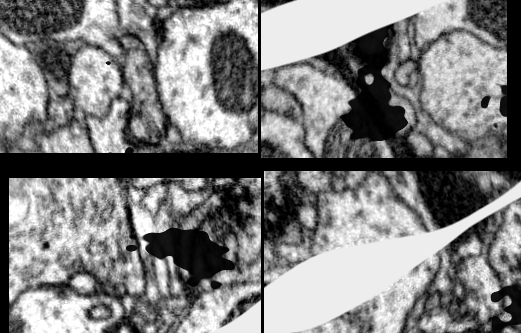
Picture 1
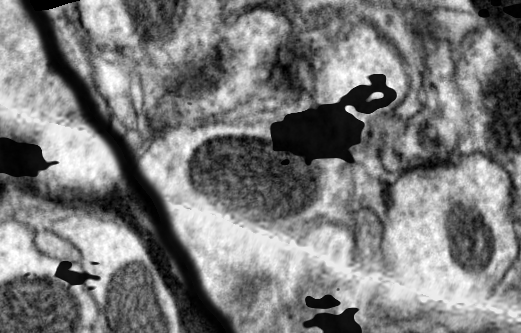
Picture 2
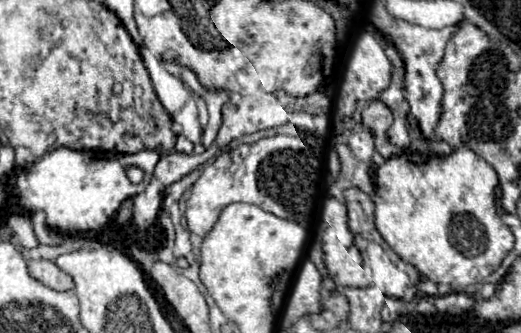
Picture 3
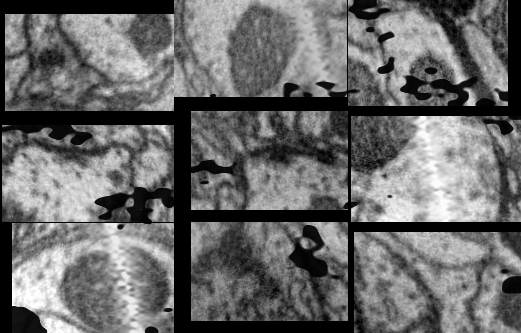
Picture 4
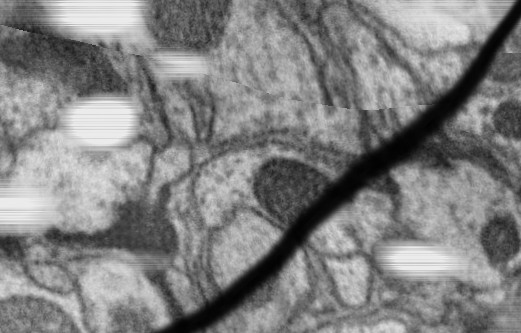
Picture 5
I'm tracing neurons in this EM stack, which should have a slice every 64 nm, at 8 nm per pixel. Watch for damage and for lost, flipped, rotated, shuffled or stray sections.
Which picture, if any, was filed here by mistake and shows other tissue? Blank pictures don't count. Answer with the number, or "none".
none

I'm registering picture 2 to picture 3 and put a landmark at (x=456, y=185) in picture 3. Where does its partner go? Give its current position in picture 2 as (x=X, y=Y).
(x=468, y=193)

